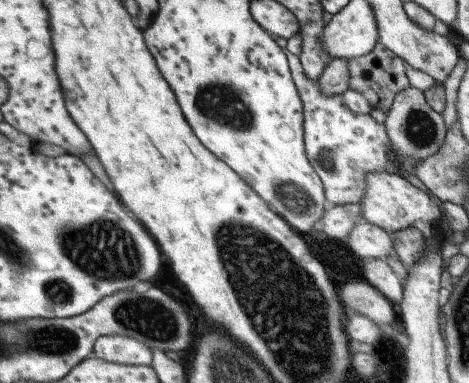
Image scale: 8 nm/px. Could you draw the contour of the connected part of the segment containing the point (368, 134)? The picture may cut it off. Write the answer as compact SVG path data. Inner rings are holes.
M290 52L289 60L295 83L298 86L302 102L304 103L307 157L310 158L311 165L317 170L318 176L322 178L328 205L347 205L361 202L366 195L366 176L370 175L371 172L386 171L387 164L389 163L393 168L391 173L399 173L417 182L414 178L414 168L418 167L418 162L425 159L425 156L419 154L413 157L406 157L405 159L399 157L398 153L394 152L394 145L390 144L389 133L386 132L386 125L382 120L383 117L373 112L368 114L351 112L343 104L341 95L327 97L326 93L322 92L322 86L318 84L320 80L311 81L310 77L306 76L299 55Z

